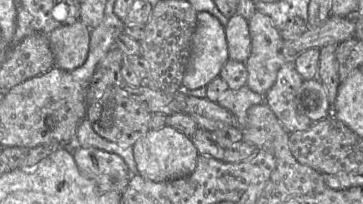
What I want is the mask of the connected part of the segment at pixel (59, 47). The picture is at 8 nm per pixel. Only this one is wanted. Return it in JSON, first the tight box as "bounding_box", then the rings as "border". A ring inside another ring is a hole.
{"bounding_box":[47,20,91,71],"border":[[[80,20],[49,33],[47,36],[55,66],[65,71],[82,66],[88,56],[90,34],[91,29]]]}

